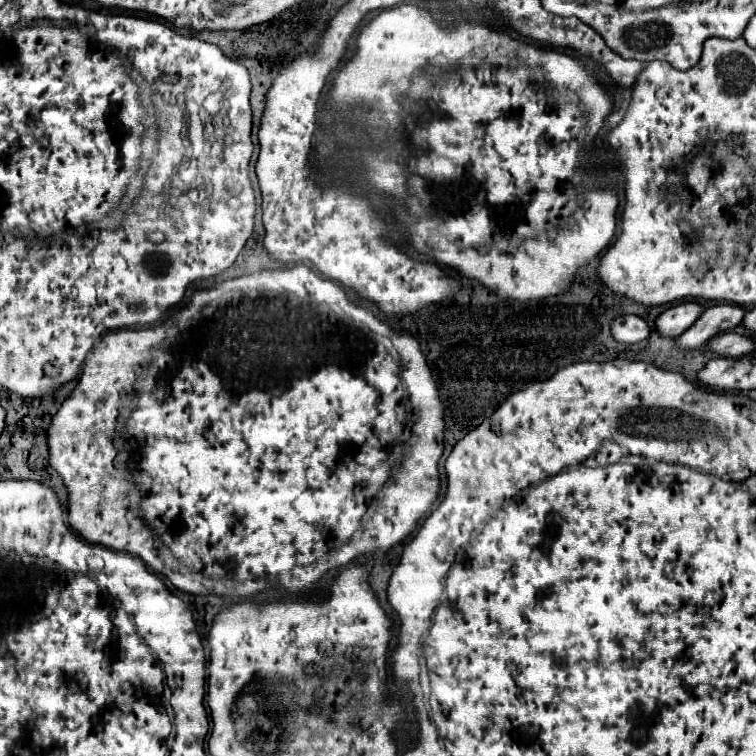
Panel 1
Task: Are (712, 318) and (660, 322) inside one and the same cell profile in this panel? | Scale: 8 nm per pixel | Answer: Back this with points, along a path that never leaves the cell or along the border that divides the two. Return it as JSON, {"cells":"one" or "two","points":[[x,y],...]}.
{"cells":"two","points":[[675,340],[679,335],[685,333],[689,327],[693,326],[693,323],[703,314],[704,308]]}

